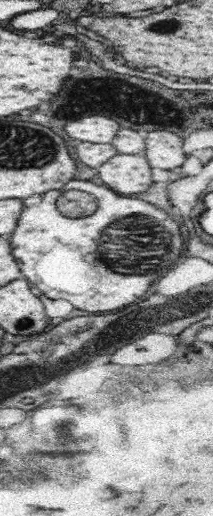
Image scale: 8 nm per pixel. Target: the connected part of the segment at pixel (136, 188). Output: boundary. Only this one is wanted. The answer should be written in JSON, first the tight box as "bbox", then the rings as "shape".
{"bbox":[97,153,154,196],"shape":[[[117,153],[97,170],[103,185],[124,196],[142,193],[154,183],[151,165],[144,153]]]}

